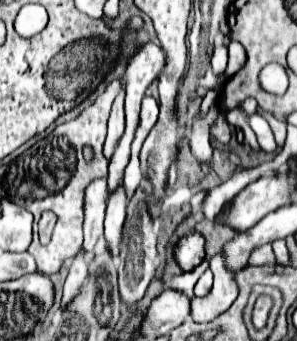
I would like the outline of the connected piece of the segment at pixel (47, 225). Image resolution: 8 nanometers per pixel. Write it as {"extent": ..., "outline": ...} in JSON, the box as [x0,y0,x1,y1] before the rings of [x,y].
{"extent":[40,212,56,244],"outline":[[[44,212],[42,218],[40,218],[40,242],[42,242],[42,244],[50,242],[54,224],[56,224],[56,216],[54,216],[52,212]]]}

